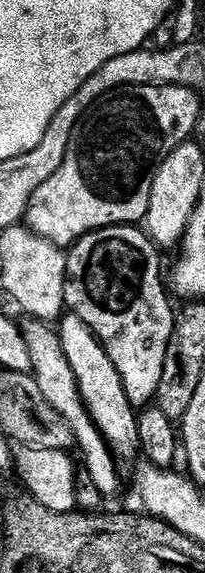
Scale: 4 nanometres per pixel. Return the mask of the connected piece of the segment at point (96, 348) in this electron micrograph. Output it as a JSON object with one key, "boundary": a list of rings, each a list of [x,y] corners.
{"boundary":[[[71,312],[65,313],[59,319],[58,333],[62,352],[66,354],[70,368],[73,369],[82,401],[100,430],[101,436],[107,442],[111,454],[121,463],[123,461],[135,463],[136,454],[141,453],[138,440],[138,410],[130,404],[126,388],[122,388],[122,376],[118,376],[118,368],[114,368],[110,356],[106,356],[106,348],[102,348],[98,336],[94,336],[90,324],[86,324],[82,316]]]}

